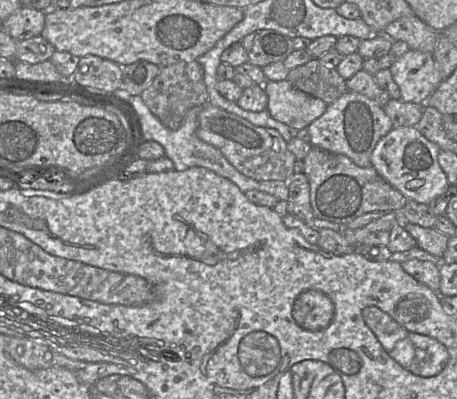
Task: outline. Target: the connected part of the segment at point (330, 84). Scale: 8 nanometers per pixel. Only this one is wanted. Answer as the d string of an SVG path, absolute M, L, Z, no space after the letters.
M318 59L289 70L286 80L297 90L327 105L347 92L346 80L334 67L326 66Z

